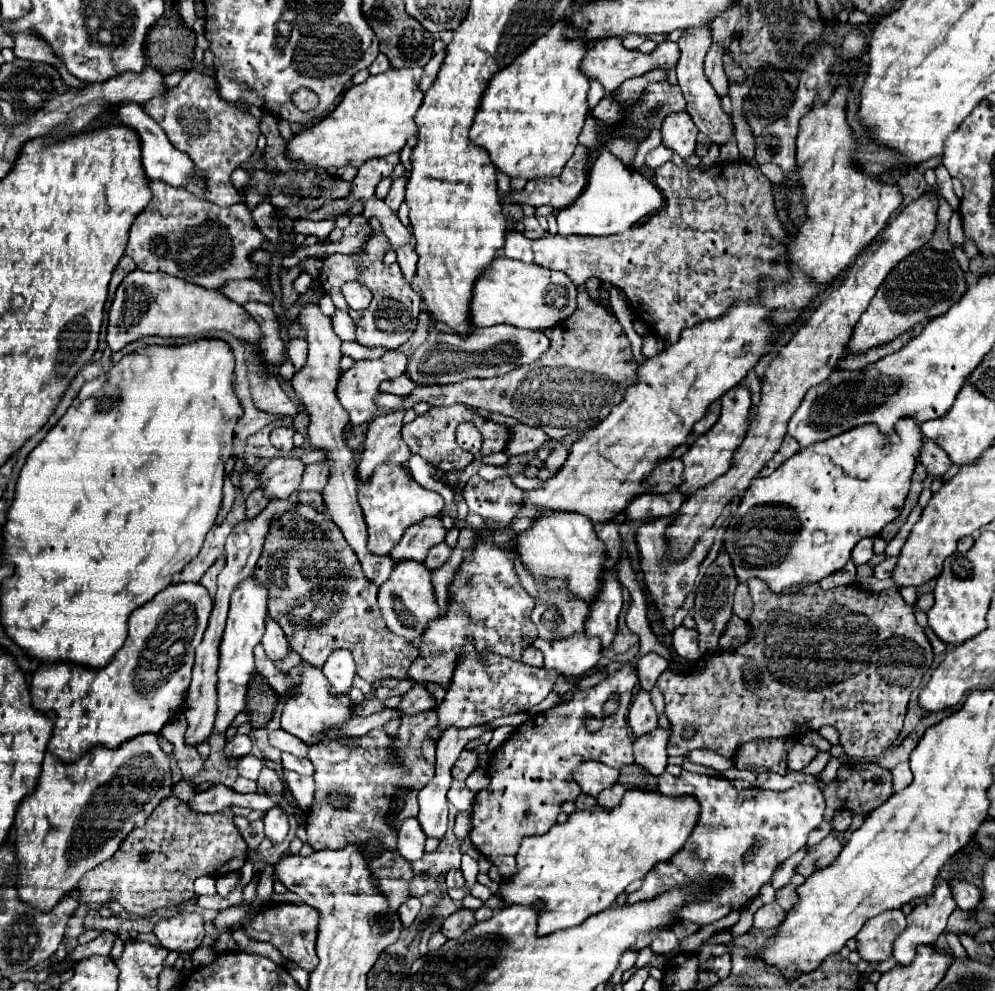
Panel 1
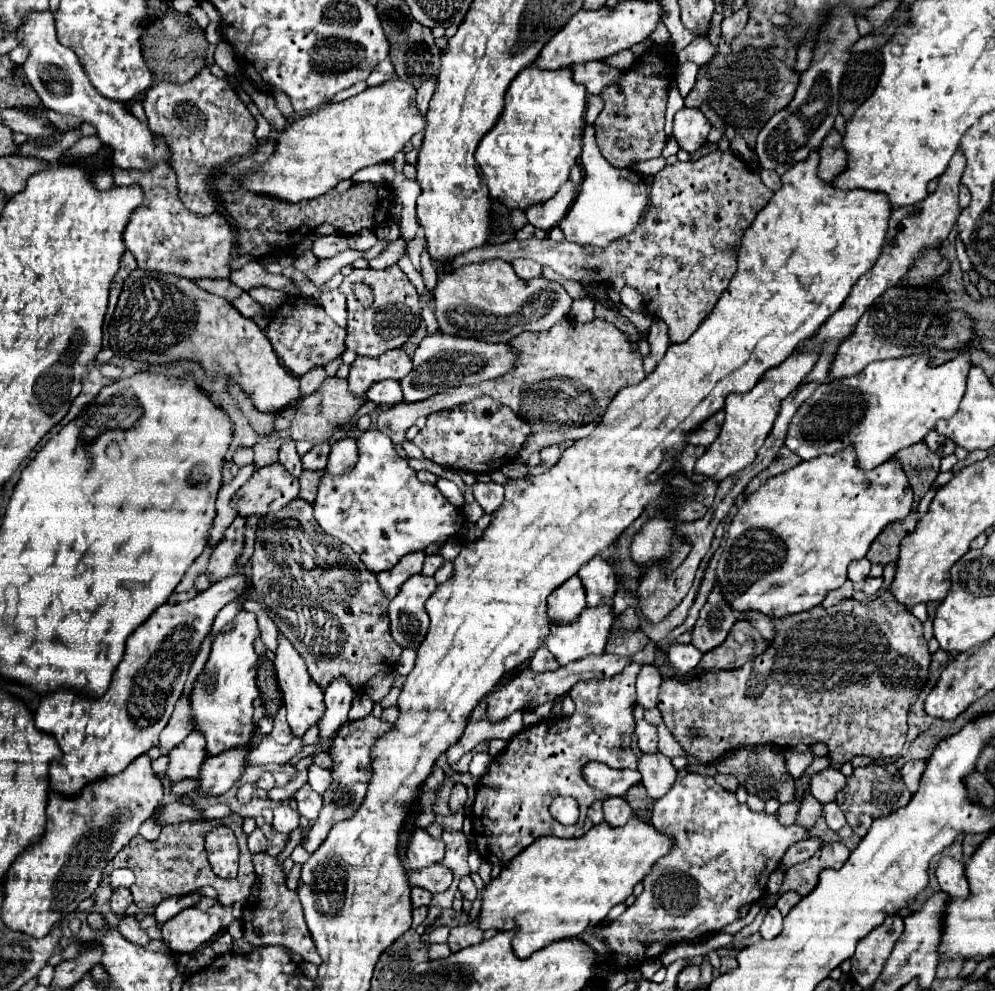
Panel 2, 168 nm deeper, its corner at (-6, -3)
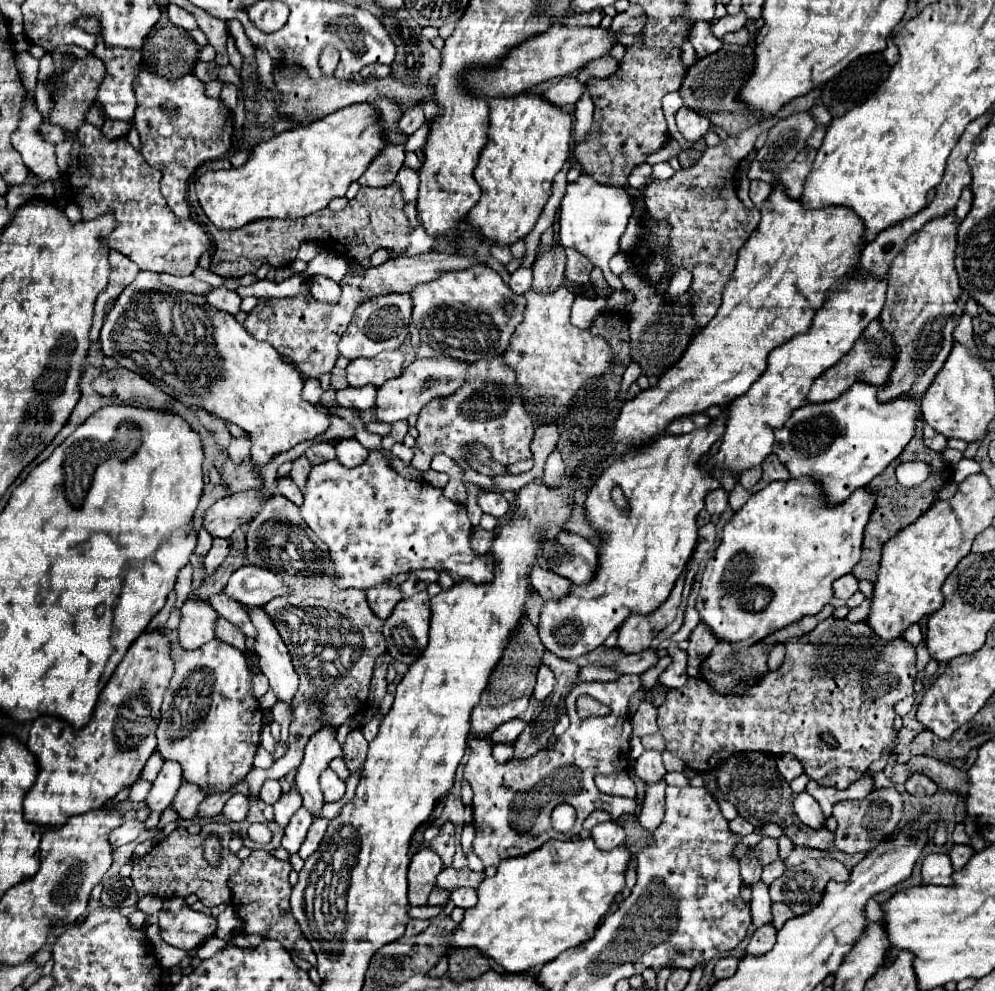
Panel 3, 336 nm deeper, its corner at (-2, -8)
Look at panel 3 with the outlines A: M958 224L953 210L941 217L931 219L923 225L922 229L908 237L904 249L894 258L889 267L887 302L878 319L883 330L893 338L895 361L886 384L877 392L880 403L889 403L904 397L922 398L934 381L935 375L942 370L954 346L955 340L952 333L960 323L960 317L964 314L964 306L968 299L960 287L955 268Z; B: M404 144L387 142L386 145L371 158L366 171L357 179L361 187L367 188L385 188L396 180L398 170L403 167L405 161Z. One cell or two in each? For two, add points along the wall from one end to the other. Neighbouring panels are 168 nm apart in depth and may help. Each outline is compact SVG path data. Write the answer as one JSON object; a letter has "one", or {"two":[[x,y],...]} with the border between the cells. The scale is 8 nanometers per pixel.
{"A":"one","B":"one"}

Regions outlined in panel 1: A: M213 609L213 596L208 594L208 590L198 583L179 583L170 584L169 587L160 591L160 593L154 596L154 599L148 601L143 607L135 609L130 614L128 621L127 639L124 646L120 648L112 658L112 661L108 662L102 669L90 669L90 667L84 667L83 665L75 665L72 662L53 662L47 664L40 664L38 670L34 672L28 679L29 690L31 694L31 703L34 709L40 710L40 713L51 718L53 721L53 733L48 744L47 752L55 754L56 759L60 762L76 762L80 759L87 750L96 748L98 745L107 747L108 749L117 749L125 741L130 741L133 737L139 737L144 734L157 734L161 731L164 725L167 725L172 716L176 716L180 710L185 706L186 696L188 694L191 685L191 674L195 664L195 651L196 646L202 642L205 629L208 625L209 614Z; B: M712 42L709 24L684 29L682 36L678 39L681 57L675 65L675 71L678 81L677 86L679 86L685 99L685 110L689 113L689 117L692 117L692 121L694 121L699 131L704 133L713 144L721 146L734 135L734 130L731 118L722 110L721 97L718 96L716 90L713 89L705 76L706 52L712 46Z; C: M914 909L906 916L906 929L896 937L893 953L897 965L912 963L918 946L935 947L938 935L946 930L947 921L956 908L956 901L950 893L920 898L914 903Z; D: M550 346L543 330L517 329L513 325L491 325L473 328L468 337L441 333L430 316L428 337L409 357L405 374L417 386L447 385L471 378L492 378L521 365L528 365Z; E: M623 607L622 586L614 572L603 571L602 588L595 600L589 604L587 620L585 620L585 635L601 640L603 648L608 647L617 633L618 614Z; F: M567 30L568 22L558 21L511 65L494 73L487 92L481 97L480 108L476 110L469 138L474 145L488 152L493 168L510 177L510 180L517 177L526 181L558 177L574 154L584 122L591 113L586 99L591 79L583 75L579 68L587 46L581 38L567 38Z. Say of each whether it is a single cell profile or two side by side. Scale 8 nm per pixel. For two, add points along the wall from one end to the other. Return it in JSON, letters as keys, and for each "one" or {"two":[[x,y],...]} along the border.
{"A":"one","B":"one","C":"one","D":"one","E":"one","F":"one"}

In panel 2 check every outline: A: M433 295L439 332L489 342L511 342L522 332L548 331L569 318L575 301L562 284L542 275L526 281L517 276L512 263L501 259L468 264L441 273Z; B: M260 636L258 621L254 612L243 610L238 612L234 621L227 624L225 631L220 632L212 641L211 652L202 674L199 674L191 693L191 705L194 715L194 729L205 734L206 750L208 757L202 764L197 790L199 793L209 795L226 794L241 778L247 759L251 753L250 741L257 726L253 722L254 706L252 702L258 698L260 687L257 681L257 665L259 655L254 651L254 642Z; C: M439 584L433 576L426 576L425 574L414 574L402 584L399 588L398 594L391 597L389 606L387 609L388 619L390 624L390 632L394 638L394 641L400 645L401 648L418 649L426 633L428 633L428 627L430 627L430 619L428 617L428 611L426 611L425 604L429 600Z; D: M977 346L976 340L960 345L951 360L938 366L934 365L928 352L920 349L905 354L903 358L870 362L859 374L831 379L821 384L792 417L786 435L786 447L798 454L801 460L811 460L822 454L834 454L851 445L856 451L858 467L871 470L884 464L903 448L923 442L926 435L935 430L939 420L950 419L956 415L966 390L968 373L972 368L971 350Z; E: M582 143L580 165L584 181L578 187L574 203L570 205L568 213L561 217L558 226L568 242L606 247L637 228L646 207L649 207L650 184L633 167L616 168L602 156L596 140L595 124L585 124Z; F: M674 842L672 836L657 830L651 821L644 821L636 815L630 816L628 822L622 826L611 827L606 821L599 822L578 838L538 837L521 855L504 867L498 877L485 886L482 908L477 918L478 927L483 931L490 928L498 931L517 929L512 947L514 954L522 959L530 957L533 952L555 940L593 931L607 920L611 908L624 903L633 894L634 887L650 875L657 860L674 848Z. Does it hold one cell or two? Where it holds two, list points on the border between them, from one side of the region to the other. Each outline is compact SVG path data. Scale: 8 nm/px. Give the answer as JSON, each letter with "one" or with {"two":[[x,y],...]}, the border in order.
{"A":"one","B":{"two":[[249,746],[236,745],[216,755],[208,755]]},"C":"one","D":"one","E":"one","F":"one"}

